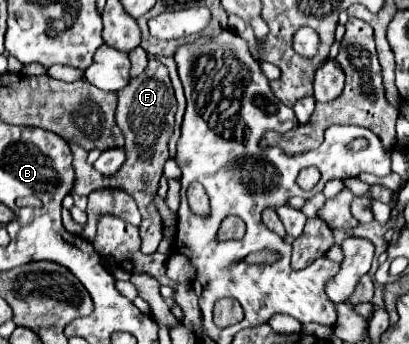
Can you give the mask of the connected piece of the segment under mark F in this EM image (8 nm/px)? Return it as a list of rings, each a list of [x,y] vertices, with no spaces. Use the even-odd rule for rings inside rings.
[[[149,59],[145,71],[139,77],[129,79],[127,87],[119,89],[119,105],[117,105],[117,111],[115,111],[115,119],[117,119],[119,129],[125,135],[127,159],[125,159],[123,167],[117,171],[117,175],[113,175],[111,179],[99,175],[93,165],[87,165],[87,151],[79,145],[69,143],[71,153],[73,153],[73,169],[75,169],[73,193],[89,195],[91,191],[97,191],[97,189],[103,189],[103,187],[115,187],[115,189],[127,191],[135,199],[135,203],[139,207],[139,213],[143,215],[141,251],[147,253],[147,255],[155,253],[159,241],[163,239],[163,235],[161,235],[163,223],[161,223],[159,213],[153,205],[153,197],[155,197],[157,187],[159,187],[159,177],[163,173],[163,165],[169,159],[167,143],[169,143],[169,137],[173,135],[175,111],[177,111],[177,101],[175,101],[175,95],[173,95],[173,87],[171,87],[171,81],[169,81],[167,67],[157,59]]]

